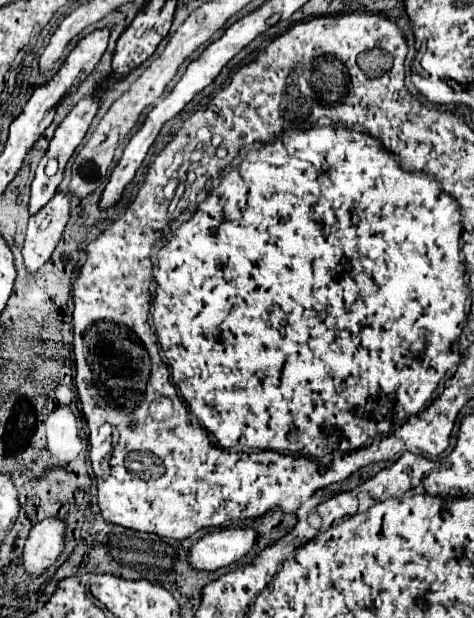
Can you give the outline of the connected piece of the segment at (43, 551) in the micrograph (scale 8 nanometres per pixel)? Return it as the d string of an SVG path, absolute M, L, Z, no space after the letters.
M47 517L29 529L21 559L31 579L43 575L63 553L65 529L65 521L59 517Z

